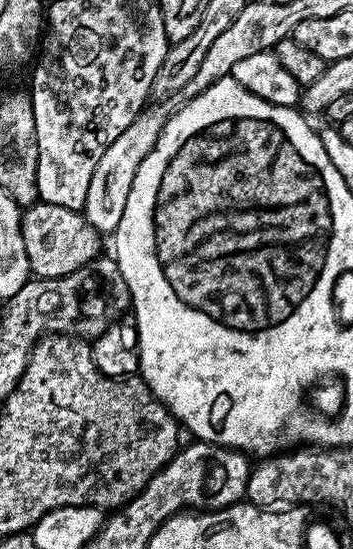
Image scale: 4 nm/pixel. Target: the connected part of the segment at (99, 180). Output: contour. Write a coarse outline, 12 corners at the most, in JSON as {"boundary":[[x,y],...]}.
{"boundary":[[172,97],[135,116],[107,145],[87,185],[85,220],[116,231],[135,173],[165,123]]}

